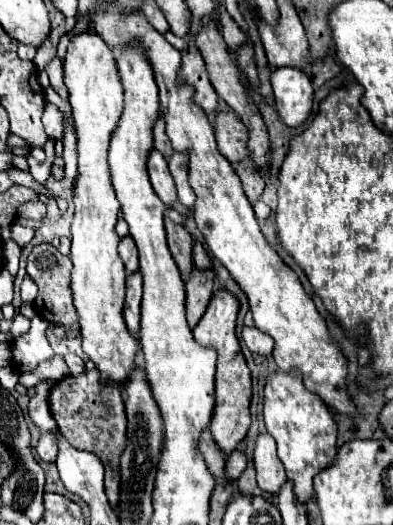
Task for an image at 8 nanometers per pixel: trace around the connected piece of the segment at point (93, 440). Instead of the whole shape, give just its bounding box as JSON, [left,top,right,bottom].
[50,369,126,509]

